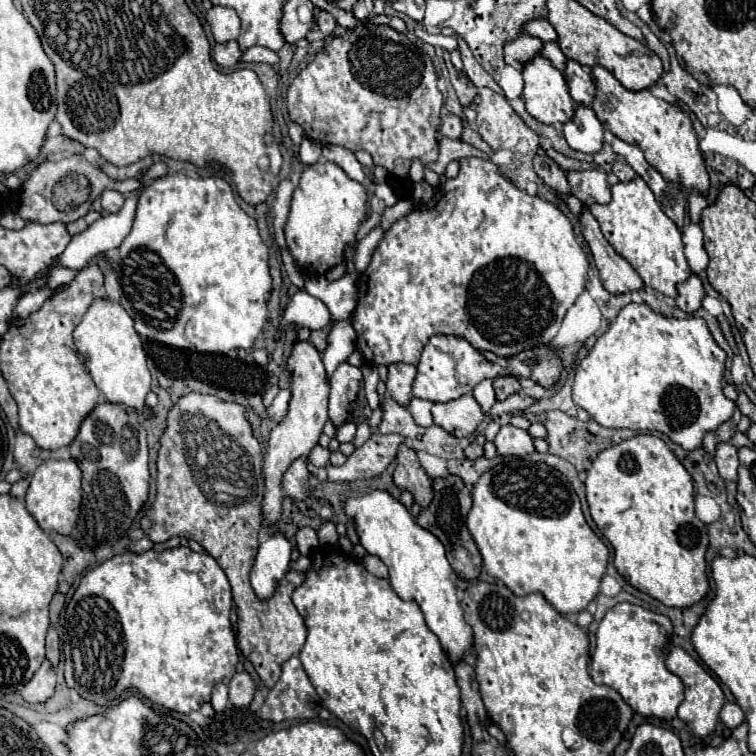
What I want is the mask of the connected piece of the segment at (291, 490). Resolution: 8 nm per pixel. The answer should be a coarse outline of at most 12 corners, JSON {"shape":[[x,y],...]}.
{"shape":[[296,459],[282,477],[290,499],[308,497],[308,463]]}

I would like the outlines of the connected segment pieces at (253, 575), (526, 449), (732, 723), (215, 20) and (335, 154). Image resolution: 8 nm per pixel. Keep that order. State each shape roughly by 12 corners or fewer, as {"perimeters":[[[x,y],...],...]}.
{"perimeters":[[[284,533],[260,543],[250,583],[268,599],[290,569],[292,543]],[[504,425],[494,445],[500,455],[534,453],[530,433]],[[726,703],[720,721],[736,729],[744,721],[744,713],[736,703]],[[212,7],[206,21],[216,43],[238,37],[240,19],[234,9]],[[326,145],[322,157],[366,187],[356,155],[340,145]]]}

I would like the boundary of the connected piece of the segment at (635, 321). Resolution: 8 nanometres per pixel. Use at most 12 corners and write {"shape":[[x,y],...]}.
{"shape":[[626,305],[576,369],[608,429],[690,451],[732,417],[702,317]]}

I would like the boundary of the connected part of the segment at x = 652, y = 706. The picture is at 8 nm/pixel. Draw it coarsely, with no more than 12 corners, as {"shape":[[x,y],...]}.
{"shape":[[632,603],[596,631],[594,683],[674,719],[684,683],[656,645],[672,623]]}

